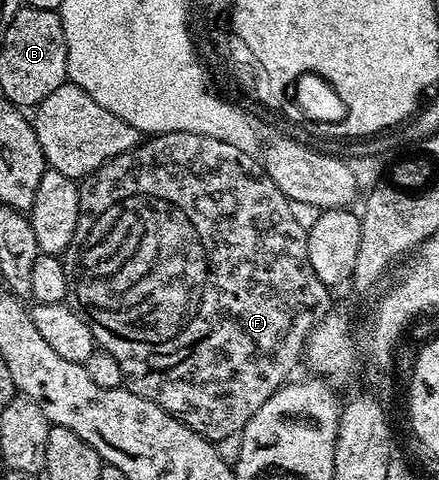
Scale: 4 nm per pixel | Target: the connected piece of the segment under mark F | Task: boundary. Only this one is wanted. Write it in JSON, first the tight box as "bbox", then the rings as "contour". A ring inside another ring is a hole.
{"bbox":[66,132,332,444],"contour":[[[169,132],[148,137],[135,149],[111,158],[104,166],[82,179],[77,232],[73,232],[71,246],[66,252],[73,296],[81,296],[73,300],[83,300],[81,304],[87,304],[95,322],[101,324],[101,328],[91,330],[91,335],[102,349],[110,352],[117,364],[121,364],[126,389],[157,404],[212,444],[232,436],[233,433],[243,433],[257,408],[261,408],[261,404],[265,404],[265,400],[276,394],[279,387],[294,375],[291,373],[294,372],[295,365],[298,362],[300,365],[304,357],[307,337],[332,309],[332,291],[321,284],[321,280],[317,280],[317,272],[313,272],[313,264],[309,264],[308,227],[299,223],[295,211],[296,207],[291,199],[283,195],[277,184],[273,184],[273,180],[263,169],[262,161],[255,154],[246,154],[241,148],[233,148],[233,144],[225,144],[225,140],[193,132]],[[99,296],[103,296],[105,306],[95,304],[97,300],[101,300]],[[107,314],[113,318],[109,330],[105,326]]]}

